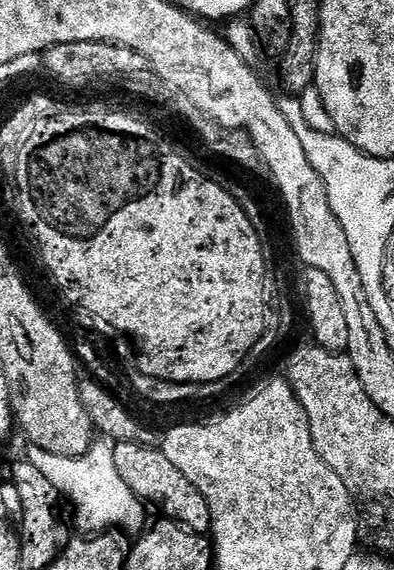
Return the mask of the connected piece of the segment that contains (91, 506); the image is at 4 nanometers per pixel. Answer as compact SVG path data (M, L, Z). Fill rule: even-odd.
M95 441L89 451L78 457L52 455L50 451L40 450L33 446L29 447L28 450L27 463L35 466L36 470L44 475L48 482L52 483L53 488L58 491L59 495L65 501L68 499L74 506L74 520L81 533L97 534L113 528L121 528L129 535L136 536L145 529L145 510L147 511L145 503L132 493L132 490L128 489L128 484L124 482L124 478L120 477L119 471L116 470L113 445L109 441Z

